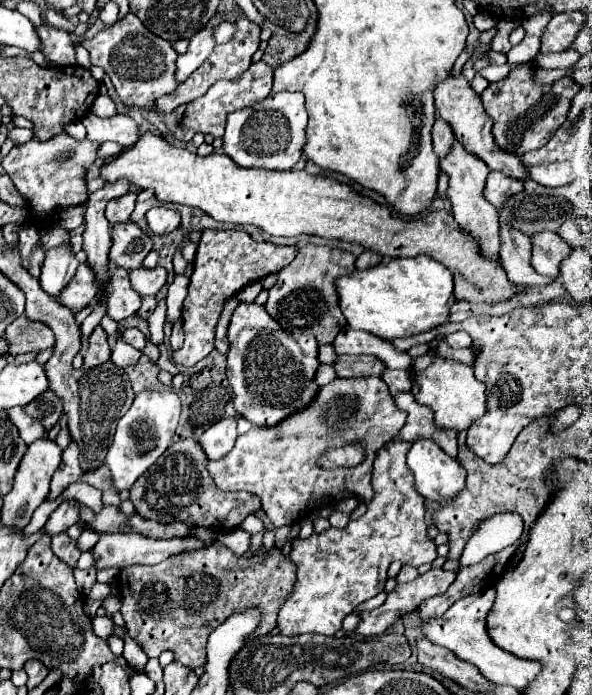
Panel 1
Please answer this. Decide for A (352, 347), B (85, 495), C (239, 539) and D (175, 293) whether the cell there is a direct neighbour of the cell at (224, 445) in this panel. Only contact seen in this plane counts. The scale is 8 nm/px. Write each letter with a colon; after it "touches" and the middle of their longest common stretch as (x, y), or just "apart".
A: apart
B: apart
C: apart
D: apart

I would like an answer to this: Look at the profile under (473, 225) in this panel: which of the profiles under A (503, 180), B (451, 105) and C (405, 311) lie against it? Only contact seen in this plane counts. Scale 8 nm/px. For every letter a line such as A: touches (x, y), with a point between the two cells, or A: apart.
A: touches (483, 193)
B: touches (473, 153)
C: apart

